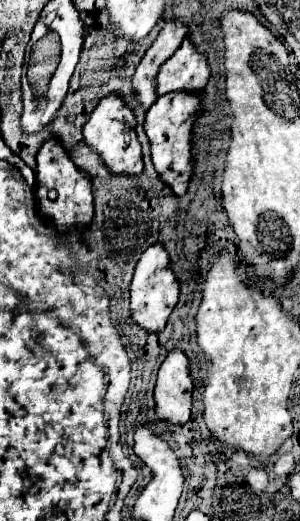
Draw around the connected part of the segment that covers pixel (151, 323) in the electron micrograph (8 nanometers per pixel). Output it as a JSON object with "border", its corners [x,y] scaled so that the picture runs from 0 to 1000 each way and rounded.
{"border":[[[513,466],[473,486],[473,493],[453,509],[433,555],[440,555],[440,570],[433,570],[440,612],[487,635],[533,639],[600,570],[600,543],[593,543],[580,520],[567,516],[567,493],[560,493],[560,482],[547,478],[547,466]]]}

